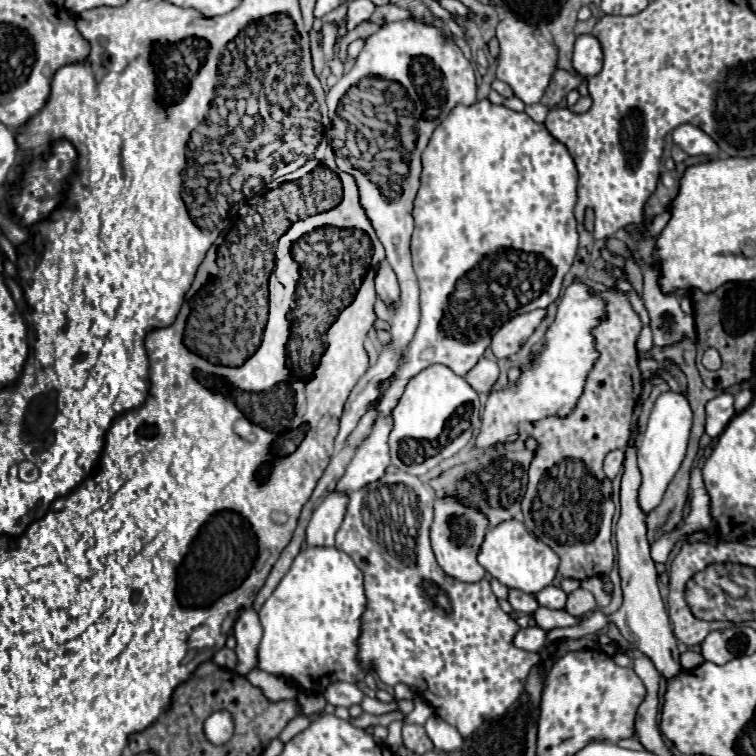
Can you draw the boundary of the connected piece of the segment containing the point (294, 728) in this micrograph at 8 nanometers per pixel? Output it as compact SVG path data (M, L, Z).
M298 716L298 718L294 718L294 720L290 720L288 722L288 726L282 730L282 734L278 736L282 742L288 742L290 740L290 736L296 736L298 732L302 732L304 730L304 716Z

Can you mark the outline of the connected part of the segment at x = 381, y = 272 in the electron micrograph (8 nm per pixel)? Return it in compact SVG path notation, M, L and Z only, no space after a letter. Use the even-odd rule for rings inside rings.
M388 262L380 264L380 268L378 268L376 294L386 304L386 308L396 304L398 298L400 298L400 288L398 288L398 282L396 282L396 274L392 274L392 268L388 266Z

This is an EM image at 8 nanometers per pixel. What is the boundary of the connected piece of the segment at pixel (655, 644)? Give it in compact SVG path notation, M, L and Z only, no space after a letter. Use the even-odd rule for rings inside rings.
M632 424L632 438L628 442L628 448L624 452L624 474L622 474L622 488L620 488L620 518L616 524L616 550L618 550L618 572L622 578L622 594L624 594L624 604L620 606L618 612L610 614L608 618L604 618L600 612L592 612L588 618L582 618L576 626L568 626L568 628L554 628L550 632L546 632L546 638L552 640L560 640L560 638L582 638L586 634L596 634L600 632L600 628L604 626L604 622L614 622L622 636L634 646L638 648L644 656L648 656L656 670L668 680L672 678L672 674L680 674L680 652L676 646L676 638L672 632L672 624L668 620L662 596L658 592L658 574L654 568L654 562L650 558L650 544L646 540L646 526L644 526L644 518L646 514L640 510L638 502L636 502L636 494L640 488L640 470L636 466L636 444L634 438L638 434L638 424Z

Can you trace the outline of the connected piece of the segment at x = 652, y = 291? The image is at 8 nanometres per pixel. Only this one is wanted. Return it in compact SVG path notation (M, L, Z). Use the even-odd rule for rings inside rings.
M644 264L642 272L644 272L642 302L650 316L654 344L658 348L668 348L676 346L684 338L696 342L696 328L692 326L692 316L682 312L676 296L662 294L658 286L658 268L652 264Z

